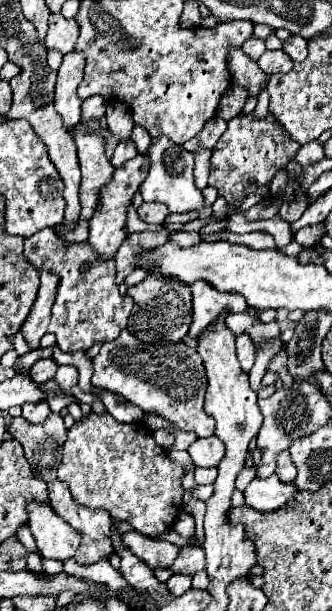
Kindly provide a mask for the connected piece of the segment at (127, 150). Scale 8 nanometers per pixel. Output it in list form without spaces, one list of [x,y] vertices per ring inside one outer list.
[[[132,139],[120,141],[118,147],[116,147],[116,151],[114,151],[114,157],[110,159],[110,163],[112,163],[114,167],[120,167],[120,165],[124,165],[128,159],[132,159],[132,157],[136,157],[136,155],[138,155],[138,149],[136,149],[136,143],[134,143]]]

